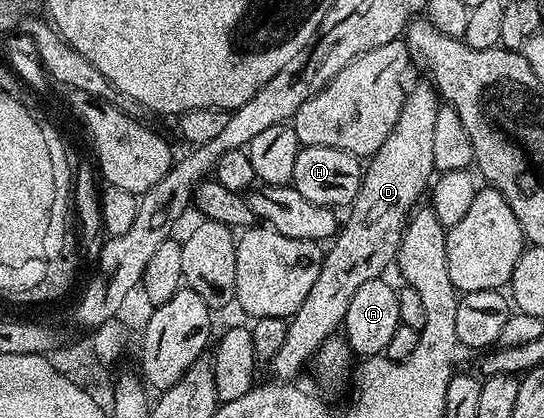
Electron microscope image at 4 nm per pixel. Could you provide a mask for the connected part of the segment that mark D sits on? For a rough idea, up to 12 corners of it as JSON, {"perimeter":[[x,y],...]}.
{"perimeter":[[437,87],[409,88],[270,360],[292,381],[395,262],[427,194]]}

